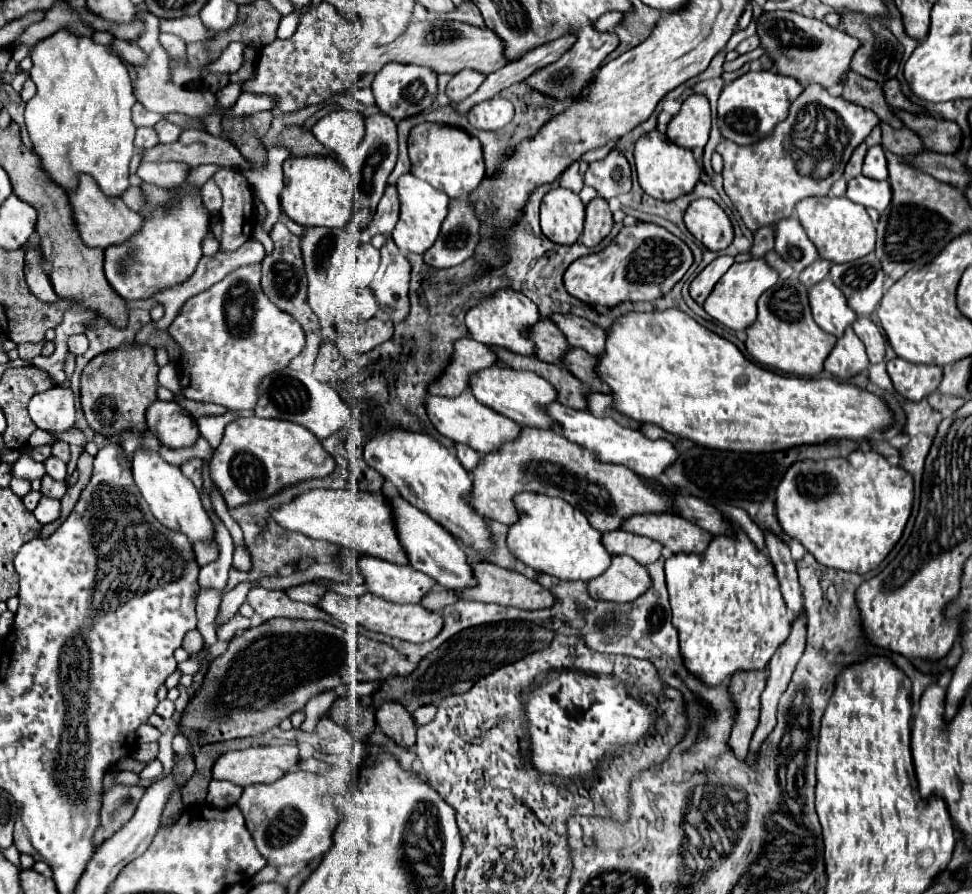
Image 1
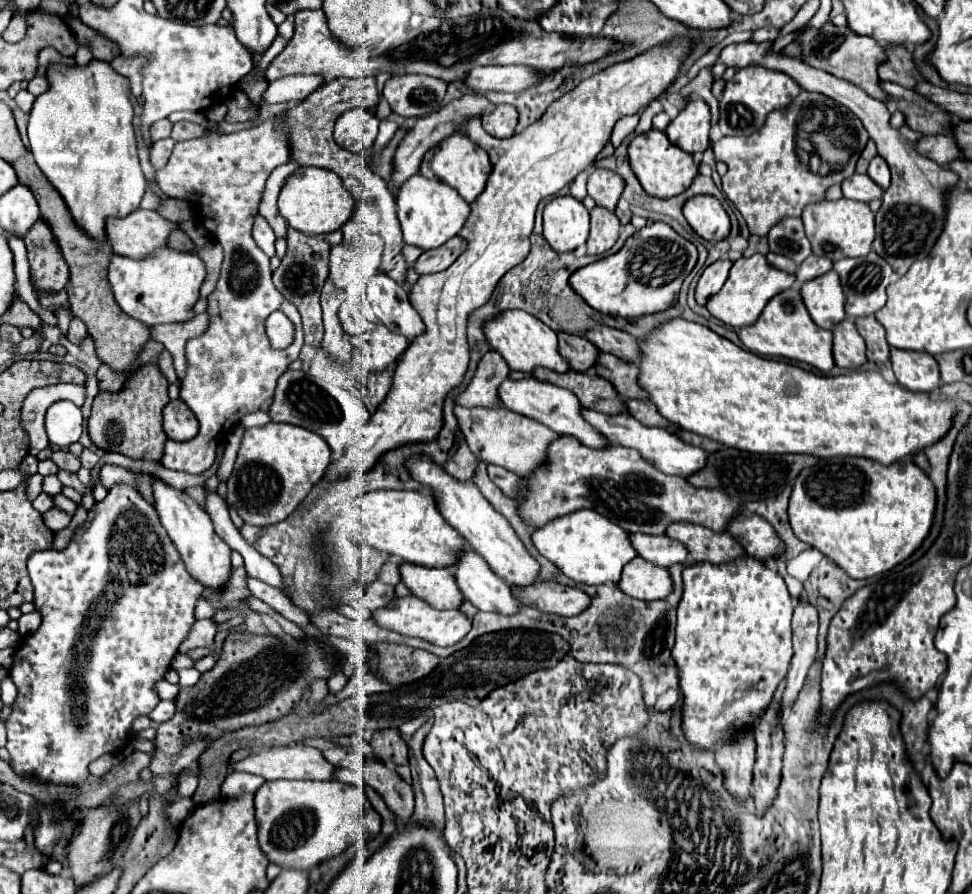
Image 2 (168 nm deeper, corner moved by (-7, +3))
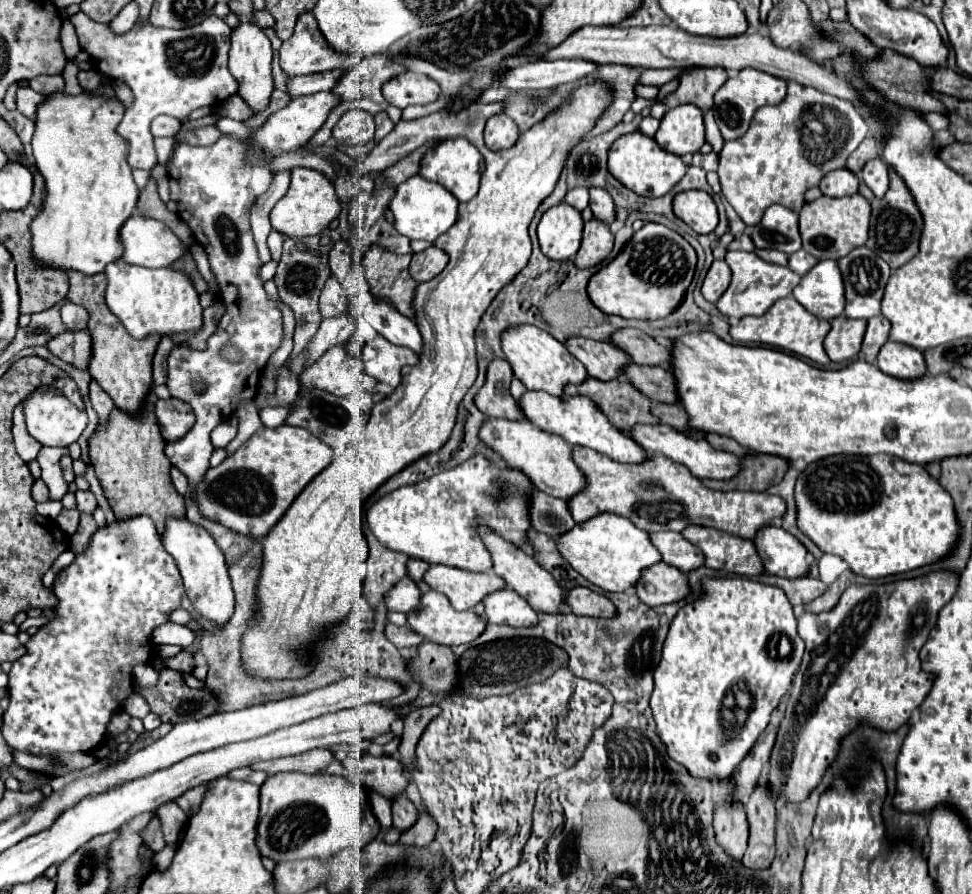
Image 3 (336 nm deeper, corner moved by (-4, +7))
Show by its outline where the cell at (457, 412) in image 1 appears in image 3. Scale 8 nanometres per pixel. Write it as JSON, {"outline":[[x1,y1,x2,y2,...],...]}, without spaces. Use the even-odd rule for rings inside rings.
{"outline":[[489,418,483,424,479,436,487,446,491,446,495,452,499,452,511,468,525,472,527,478,545,494,551,494,551,496,563,498,563,500,571,500,575,494,583,492,583,488,587,486,585,476,573,462,573,454,571,454,573,446,555,434,537,430,527,420,511,422,505,418]]}

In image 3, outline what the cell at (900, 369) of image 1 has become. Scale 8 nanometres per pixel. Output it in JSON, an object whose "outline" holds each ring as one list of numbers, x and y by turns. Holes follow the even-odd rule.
{"outline":[[885,342,879,356,877,356,877,366,895,378,919,378,923,376,925,370,925,360,923,354,907,344,899,342]]}

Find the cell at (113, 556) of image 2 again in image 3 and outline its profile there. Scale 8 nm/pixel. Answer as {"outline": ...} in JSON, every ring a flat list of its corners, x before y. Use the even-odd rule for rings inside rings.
{"outline":[[137,516,131,518,127,522,115,522,113,526,107,526,105,530,97,530,89,550,85,554,79,554,75,558,75,562,65,568,63,572,59,572,59,576,55,578,53,584,53,592,59,598,59,606,53,610,57,614,55,620,51,620,49,624,41,626,41,630,29,638,27,646,27,654,19,660,13,662,13,668,9,672,9,708,5,710,5,722,3,722,3,736,7,740,7,744,13,750,29,750,37,756,41,754,53,754,53,752,93,752,103,740,105,740,105,732,107,732,107,724,111,720,111,716,115,712,121,710,123,702,129,698,129,694,133,692,133,684,131,684,131,668,139,662,147,662,153,656,153,644,151,644,151,634,157,626,167,622,167,612,179,608,181,598,185,594,183,582,181,582,181,574,177,570,175,560,171,558,171,554,167,554,167,550,161,544,161,538,153,526,153,520,149,516]]}

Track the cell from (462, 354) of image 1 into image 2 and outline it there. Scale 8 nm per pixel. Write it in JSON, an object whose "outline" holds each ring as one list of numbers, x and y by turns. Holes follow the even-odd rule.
{"outline":[[490,350,484,354,484,358,478,362,474,378,466,386,462,394,458,394,456,404,458,406,498,406,498,386,500,382,508,376,508,364,504,358,496,352]]}

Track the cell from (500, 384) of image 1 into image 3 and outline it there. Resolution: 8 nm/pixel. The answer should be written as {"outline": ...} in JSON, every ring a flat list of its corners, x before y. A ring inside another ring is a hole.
{"outline":[[525,392,521,402,519,402,521,410,525,412,525,416,529,418,529,422,535,422,535,426,539,430,551,432,561,436,563,440,567,440,571,446,585,446,591,448,595,452,601,452,617,462,629,462,629,464,639,464,645,462,647,452,627,434,619,432,615,426,611,426,609,418,599,410,599,406,587,398,587,396,551,396,547,392]]}

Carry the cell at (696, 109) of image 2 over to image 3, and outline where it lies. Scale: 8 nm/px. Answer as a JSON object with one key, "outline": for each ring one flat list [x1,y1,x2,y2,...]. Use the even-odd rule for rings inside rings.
{"outline":[[693,104,671,108,661,118,661,126,655,134,655,142,677,156,695,154,705,144,703,112]]}

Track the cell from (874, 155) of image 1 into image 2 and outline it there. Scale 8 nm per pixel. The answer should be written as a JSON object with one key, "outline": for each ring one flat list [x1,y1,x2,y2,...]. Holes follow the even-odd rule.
{"outline":[[874,156,874,158,870,160,868,176,870,176,878,186,882,186,884,190,890,186,890,170,888,170,888,166,886,166,886,160,880,158,880,156]]}

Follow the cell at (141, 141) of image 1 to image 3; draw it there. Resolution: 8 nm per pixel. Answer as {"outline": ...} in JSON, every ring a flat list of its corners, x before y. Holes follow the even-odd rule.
{"outline":[[157,116,151,122,153,136,171,136,171,138,175,138,175,134,179,130,181,130,181,122,177,118,171,118,171,116]]}

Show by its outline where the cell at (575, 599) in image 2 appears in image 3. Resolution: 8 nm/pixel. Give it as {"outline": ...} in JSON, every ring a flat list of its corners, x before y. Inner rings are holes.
{"outline":[[577,586,567,592,567,606,573,608,573,614,577,614,577,616,615,618,613,602,607,596,597,594,583,586]]}

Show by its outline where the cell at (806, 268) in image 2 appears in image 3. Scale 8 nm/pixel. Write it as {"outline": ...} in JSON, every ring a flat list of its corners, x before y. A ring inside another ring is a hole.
{"outline":[[797,250,795,254,789,256,789,268,791,268,793,272,797,272,799,276,807,274,815,264,817,264,817,258,811,256,811,254,807,254,805,250]]}

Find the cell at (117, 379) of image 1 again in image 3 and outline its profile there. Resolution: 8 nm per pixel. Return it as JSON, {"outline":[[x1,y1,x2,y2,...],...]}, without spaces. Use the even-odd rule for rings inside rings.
{"outline":[[151,392,147,396,147,404,143,406,141,418,131,418,129,414,113,408,107,428,97,428,89,442,89,458,97,480,103,486,103,494,111,504,115,520,123,522,123,518,147,514,155,522,159,536,163,536,165,522,169,518,185,518,185,500,179,496,169,476,171,462,163,452,165,440,153,412,155,402,157,396]]}

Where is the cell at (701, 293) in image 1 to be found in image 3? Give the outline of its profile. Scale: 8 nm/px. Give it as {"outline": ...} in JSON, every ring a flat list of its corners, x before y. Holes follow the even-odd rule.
{"outline":[[715,260,705,276,705,282,701,286,703,296,709,302,717,302,717,298,727,290,727,286,731,284,731,270,725,264,725,260]]}

